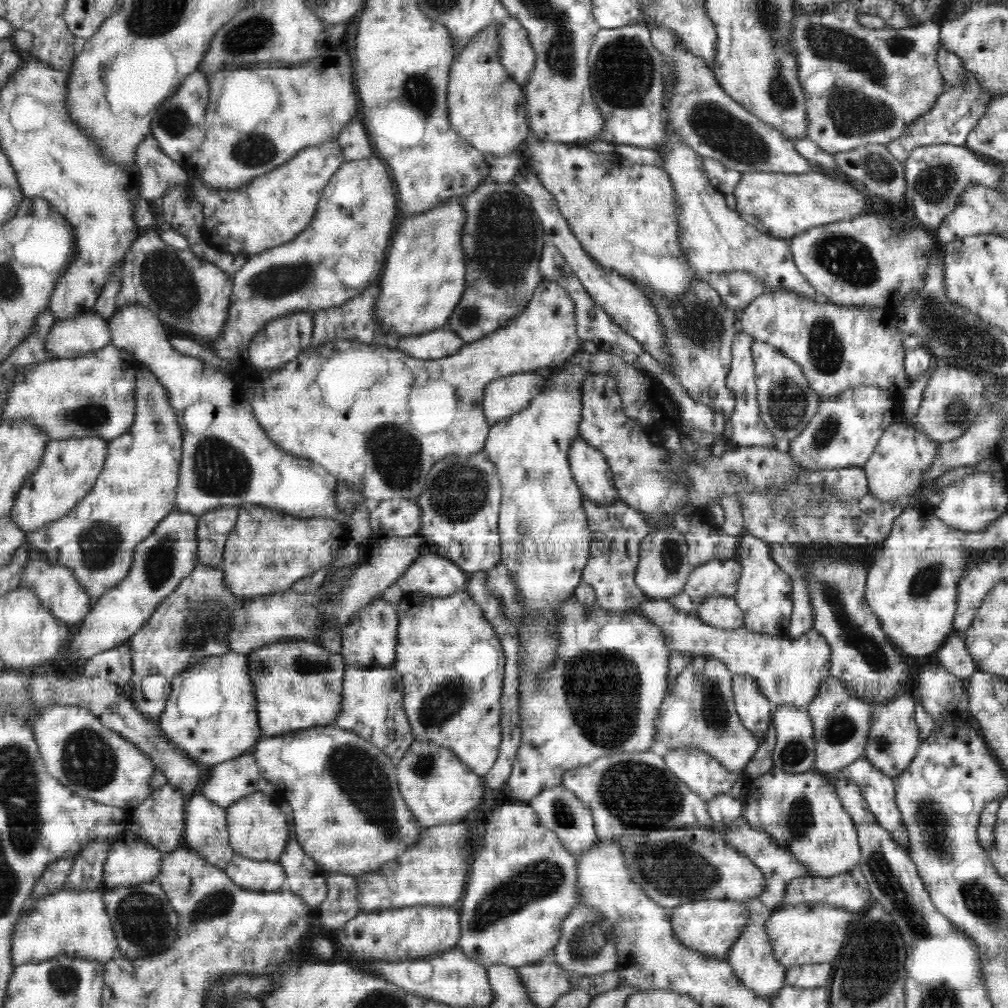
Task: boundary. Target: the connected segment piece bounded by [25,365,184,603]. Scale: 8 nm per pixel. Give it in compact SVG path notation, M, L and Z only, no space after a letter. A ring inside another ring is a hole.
M140 365L135 375L135 422L126 434L108 442L103 470L99 473L92 490L89 490L66 516L25 534L28 545L44 553L48 563L65 566L74 573L78 584L94 603L120 580L126 578L132 566L132 554L136 546L146 541L148 536L155 532L160 521L176 509L174 506L182 464L184 432L180 431L176 411L172 410L170 405L170 394L162 383L158 382L154 373Z

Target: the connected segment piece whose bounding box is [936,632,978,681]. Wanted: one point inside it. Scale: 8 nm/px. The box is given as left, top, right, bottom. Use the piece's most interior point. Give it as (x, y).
(953, 655)

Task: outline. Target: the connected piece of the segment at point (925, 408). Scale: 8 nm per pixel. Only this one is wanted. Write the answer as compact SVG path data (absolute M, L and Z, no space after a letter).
M942 358L938 360L937 368L928 380L918 413L911 420L903 418L903 421L938 444L957 440L966 434L976 421L979 410L984 404L985 390L980 376L963 368L956 368Z

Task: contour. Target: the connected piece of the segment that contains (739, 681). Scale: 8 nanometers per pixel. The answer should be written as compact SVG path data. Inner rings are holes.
M734 675L732 690L735 709L742 724L756 738L763 740L770 728L770 716L772 716L774 706L763 695L760 686L752 677Z

